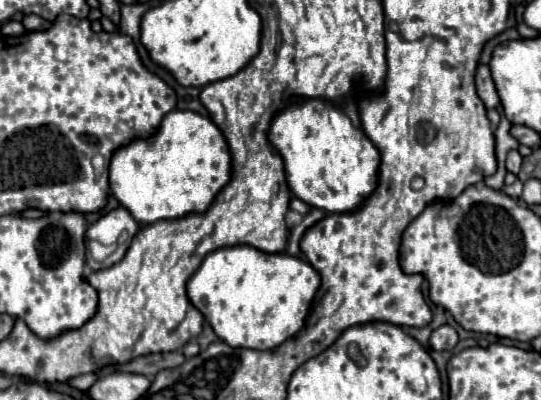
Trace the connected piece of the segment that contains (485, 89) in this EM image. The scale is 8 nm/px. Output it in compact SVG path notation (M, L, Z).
M480 65L478 67L478 73L476 73L476 89L478 89L478 95L480 95L480 99L484 101L484 105L488 109L500 105L500 97L496 93L496 85L492 81L492 75L490 75L488 65Z

